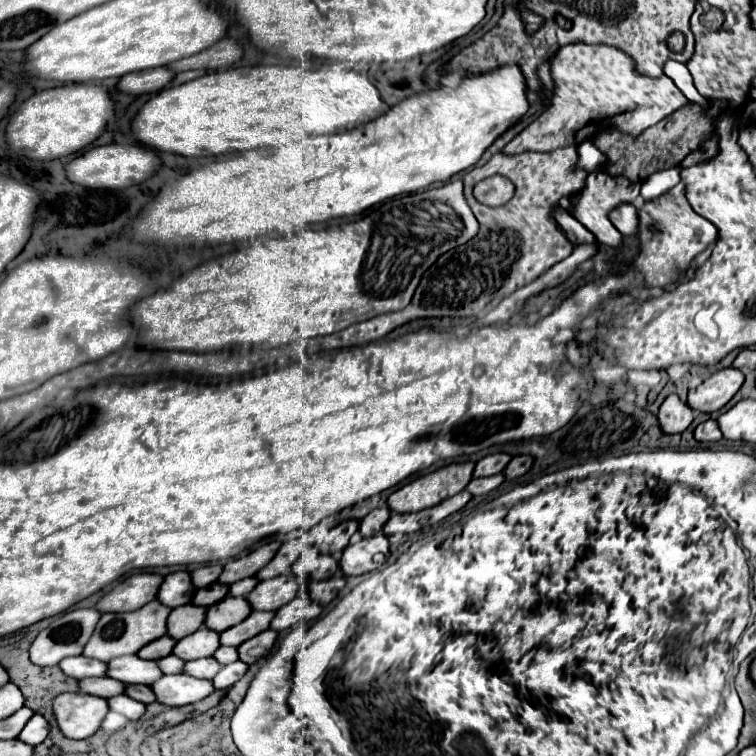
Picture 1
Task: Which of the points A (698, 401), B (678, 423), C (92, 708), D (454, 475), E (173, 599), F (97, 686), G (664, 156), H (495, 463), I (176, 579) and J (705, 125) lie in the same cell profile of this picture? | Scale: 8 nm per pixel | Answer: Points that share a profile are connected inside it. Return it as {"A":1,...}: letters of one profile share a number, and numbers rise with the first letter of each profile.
{"A":1,"B":2,"C":3,"D":4,"E":5,"F":6,"G":7,"H":8,"I":5,"J":7}

